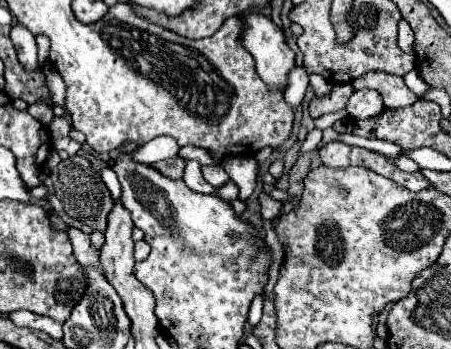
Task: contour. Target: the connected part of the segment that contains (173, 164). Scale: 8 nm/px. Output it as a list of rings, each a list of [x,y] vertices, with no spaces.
[[[175,155],[175,157],[171,157],[171,159],[165,159],[165,161],[159,161],[159,163],[155,163],[153,167],[155,169],[159,169],[163,175],[167,175],[167,177],[173,177],[173,179],[181,179],[183,177],[183,169],[185,169],[185,163],[187,163],[187,159],[183,159],[181,155]]]

